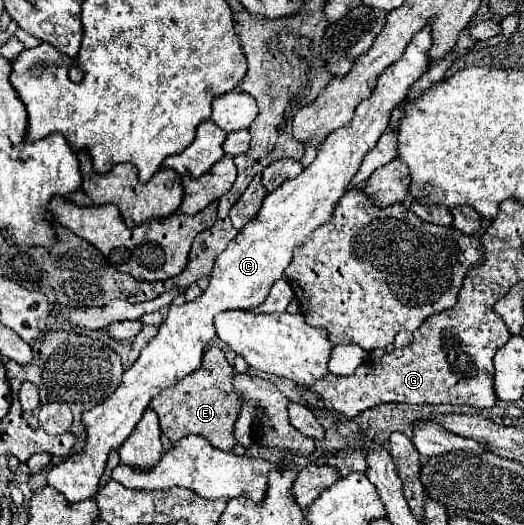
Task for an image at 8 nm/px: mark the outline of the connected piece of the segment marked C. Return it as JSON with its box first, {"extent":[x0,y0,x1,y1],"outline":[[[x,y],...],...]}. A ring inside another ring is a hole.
{"extent":[47,30,431,502],"outline":[[[431,30],[417,32],[401,60],[385,68],[371,96],[357,104],[353,120],[347,126],[331,132],[321,142],[317,148],[317,158],[299,176],[285,180],[285,184],[265,196],[259,214],[217,256],[207,290],[193,302],[169,306],[167,318],[161,324],[157,336],[141,350],[137,362],[123,374],[123,382],[115,394],[83,414],[89,436],[85,450],[81,454],[69,456],[61,464],[51,466],[47,474],[49,486],[59,490],[69,502],[95,498],[109,450],[119,448],[127,440],[153,396],[177,384],[177,380],[199,368],[205,346],[217,336],[217,330],[213,328],[213,316],[225,310],[251,310],[261,304],[269,296],[271,286],[283,278],[293,252],[305,244],[305,240],[321,224],[327,224],[331,220],[333,208],[349,190],[349,182],[359,172],[363,158],[377,146],[381,134],[387,130],[391,110],[405,98],[405,92],[415,84],[415,80],[419,80],[429,70],[431,44]]]}

